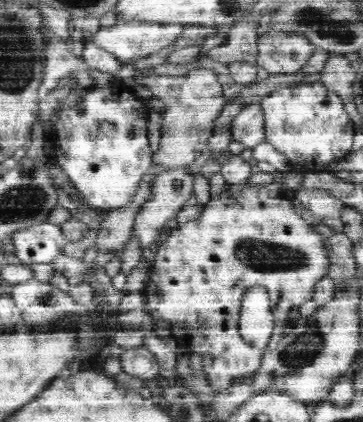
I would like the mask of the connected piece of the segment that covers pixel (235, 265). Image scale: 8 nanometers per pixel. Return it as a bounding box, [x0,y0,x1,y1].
[146,186,334,393]

